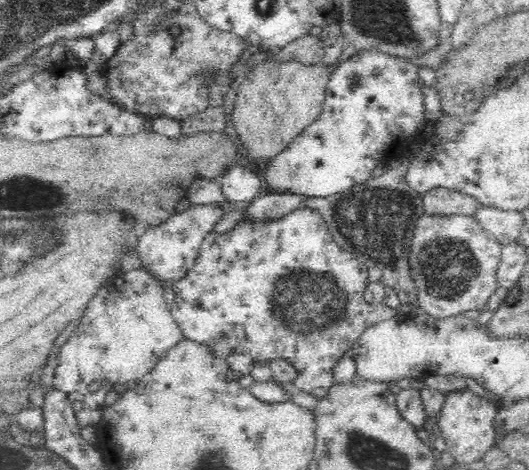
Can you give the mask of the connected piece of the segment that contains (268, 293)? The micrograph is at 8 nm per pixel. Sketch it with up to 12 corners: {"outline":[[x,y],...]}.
{"outline":[[303,205],[210,231],[183,336],[287,358],[319,400],[372,325],[368,267]]}

